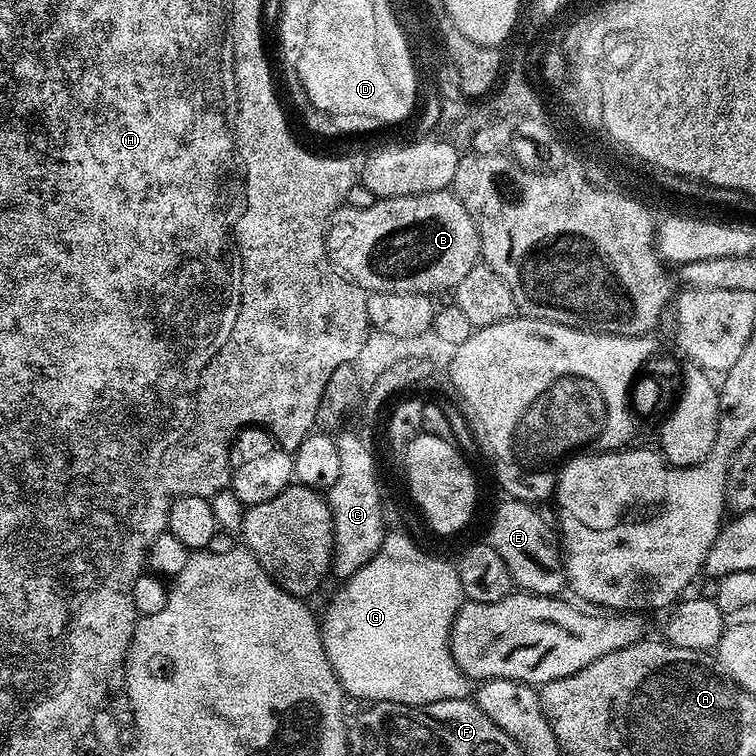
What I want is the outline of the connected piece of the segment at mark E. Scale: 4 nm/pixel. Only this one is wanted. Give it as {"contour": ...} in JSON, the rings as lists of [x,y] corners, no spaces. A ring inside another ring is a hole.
{"contour":[[[515,498],[506,500],[492,520],[488,540],[506,562],[517,589],[535,596],[559,597],[567,585],[560,540],[555,529],[551,529],[543,516],[528,504]]]}

